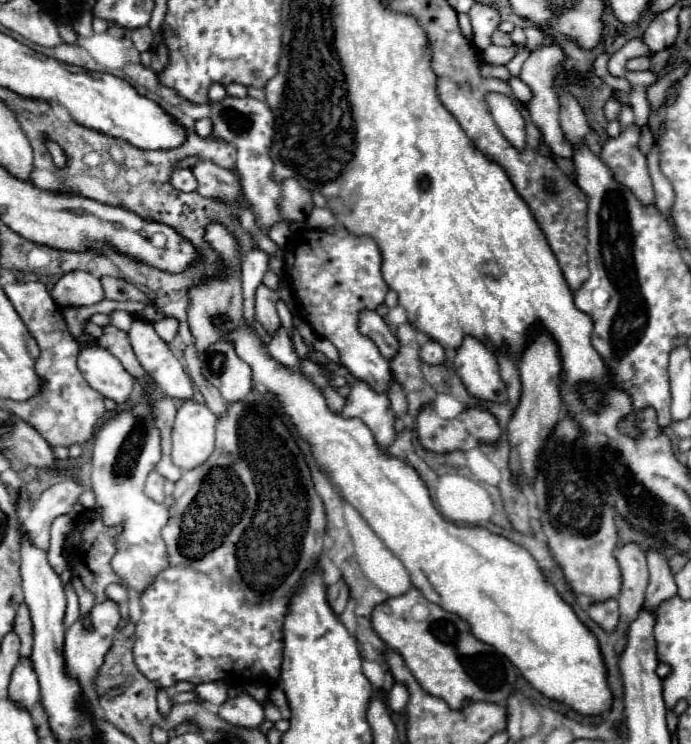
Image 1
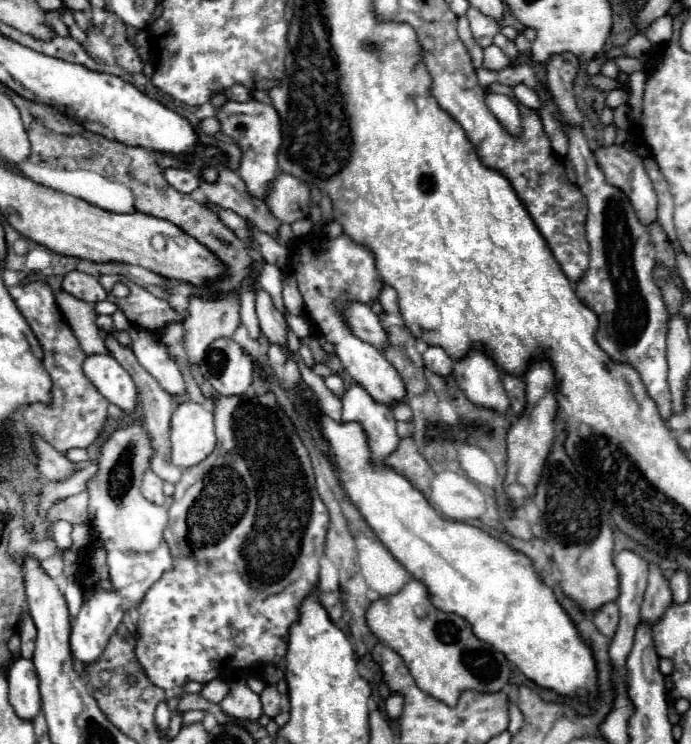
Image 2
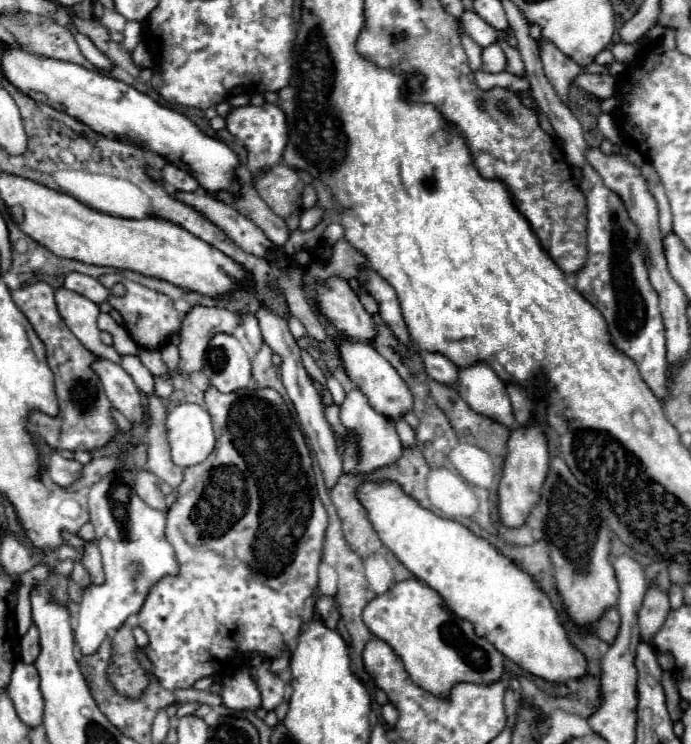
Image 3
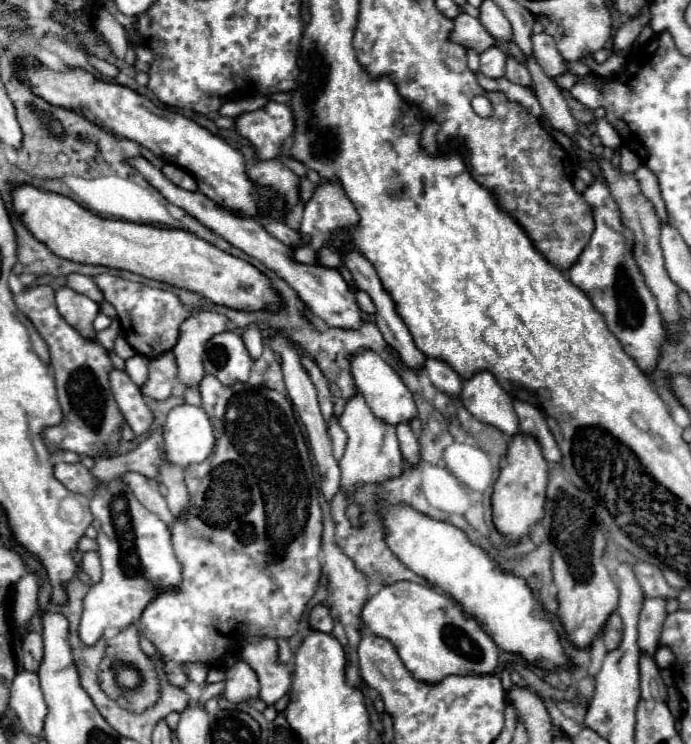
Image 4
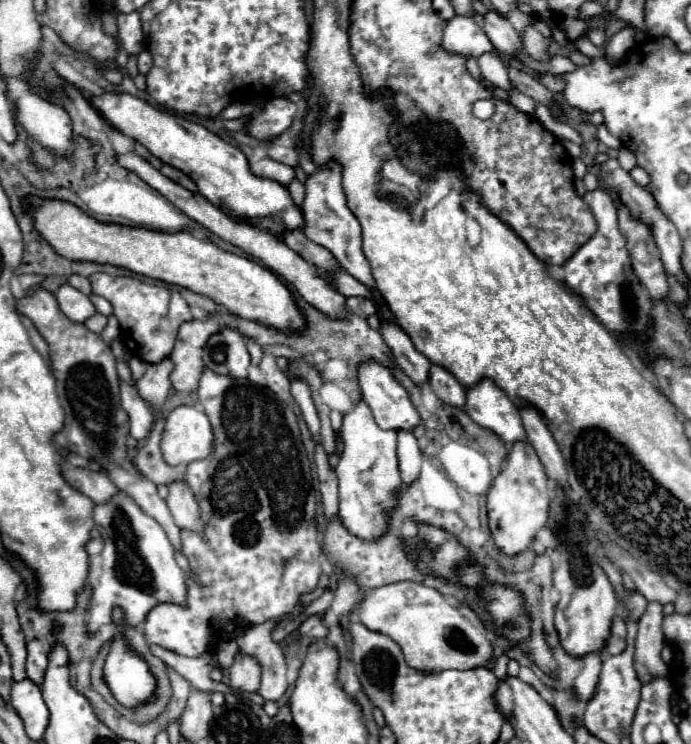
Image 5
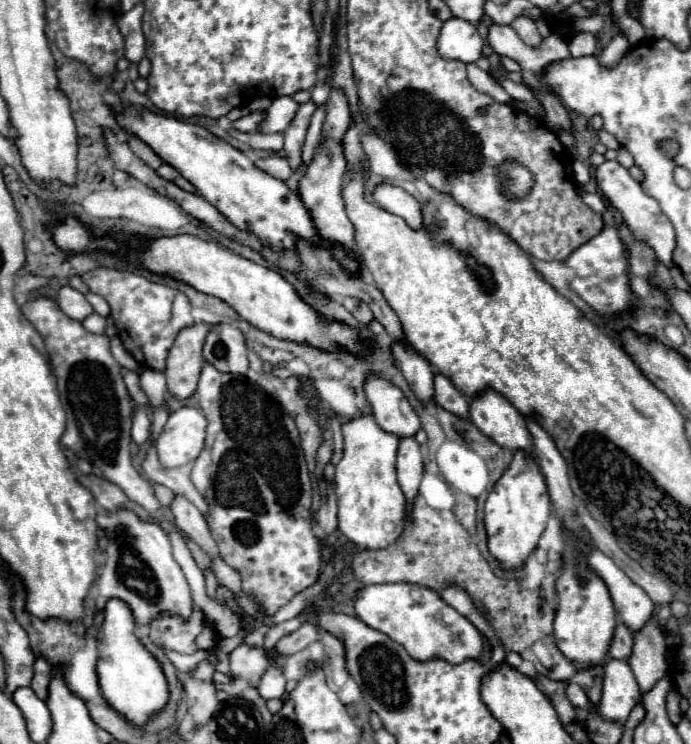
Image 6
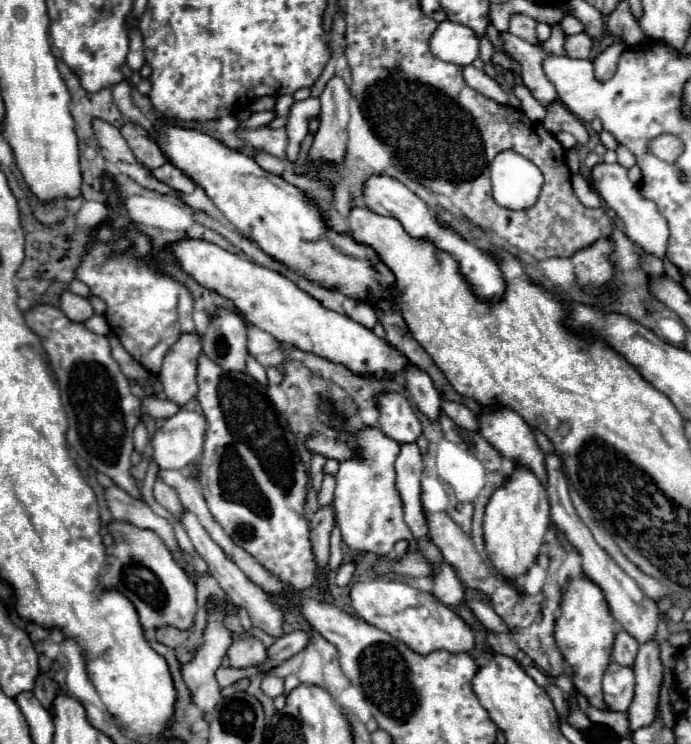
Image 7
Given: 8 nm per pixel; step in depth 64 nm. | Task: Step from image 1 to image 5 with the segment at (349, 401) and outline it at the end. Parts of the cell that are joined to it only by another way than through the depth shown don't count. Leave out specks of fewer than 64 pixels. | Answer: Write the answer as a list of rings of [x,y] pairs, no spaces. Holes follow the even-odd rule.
[[[360,400],[350,412],[344,414],[340,428],[344,450],[340,462],[336,466],[338,482],[340,482],[340,518],[342,524],[358,538],[378,538],[386,532],[386,512],[394,506],[396,492],[400,490],[400,468],[398,468],[398,452],[396,452],[396,430],[382,430],[364,400]]]

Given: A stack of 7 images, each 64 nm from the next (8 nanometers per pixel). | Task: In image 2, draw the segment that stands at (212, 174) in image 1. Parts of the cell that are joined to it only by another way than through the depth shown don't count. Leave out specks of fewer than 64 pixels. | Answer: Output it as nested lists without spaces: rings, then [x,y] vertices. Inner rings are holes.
[[[218,168],[218,178],[214,182],[206,182],[200,176],[200,194],[204,200],[232,210],[242,218],[252,220],[260,230],[268,232],[270,236],[276,236],[276,230],[280,226],[280,220],[276,220],[272,216],[272,212],[268,210],[268,206],[256,198],[252,198],[244,186],[244,182],[240,180],[240,176],[232,170]]]

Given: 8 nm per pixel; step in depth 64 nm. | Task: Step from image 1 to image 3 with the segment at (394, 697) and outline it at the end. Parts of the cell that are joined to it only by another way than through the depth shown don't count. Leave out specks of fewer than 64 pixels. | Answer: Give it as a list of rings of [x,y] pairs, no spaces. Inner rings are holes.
[[[388,702],[388,704],[382,706],[382,718],[384,718],[384,722],[386,722],[390,728],[396,724],[396,720],[398,720],[398,710],[396,710],[396,706],[394,706],[392,702]]]

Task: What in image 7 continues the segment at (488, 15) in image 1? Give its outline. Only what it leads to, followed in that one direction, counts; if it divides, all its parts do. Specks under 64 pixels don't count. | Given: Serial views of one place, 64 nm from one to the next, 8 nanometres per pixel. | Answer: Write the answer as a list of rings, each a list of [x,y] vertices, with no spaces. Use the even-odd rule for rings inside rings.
[[[444,20],[430,38],[430,50],[444,62],[468,66],[478,58],[478,36],[464,24]]]

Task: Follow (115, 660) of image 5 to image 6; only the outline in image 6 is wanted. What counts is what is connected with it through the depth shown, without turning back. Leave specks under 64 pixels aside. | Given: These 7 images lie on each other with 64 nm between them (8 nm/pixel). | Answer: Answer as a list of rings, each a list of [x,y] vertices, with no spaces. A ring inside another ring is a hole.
[[[116,598],[108,600],[106,618],[102,624],[104,638],[98,640],[96,674],[98,674],[100,688],[104,692],[104,698],[110,702],[110,706],[122,712],[128,720],[136,724],[144,724],[154,712],[164,708],[168,700],[168,684],[160,664],[134,636],[134,626],[136,624],[128,604]]]

